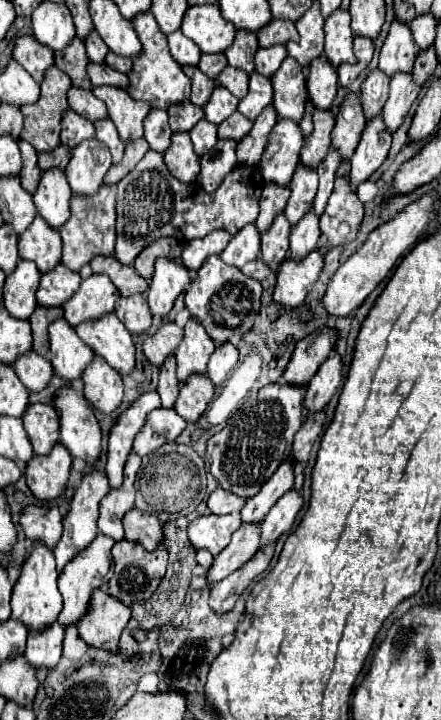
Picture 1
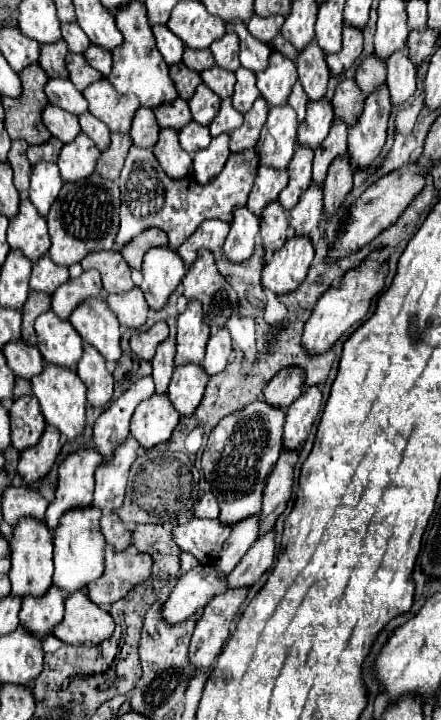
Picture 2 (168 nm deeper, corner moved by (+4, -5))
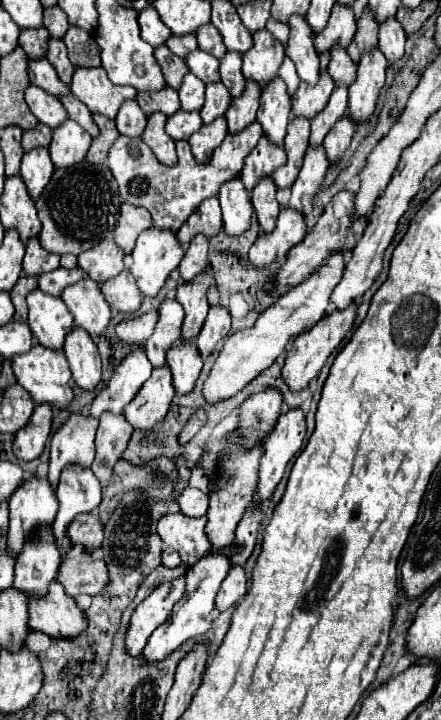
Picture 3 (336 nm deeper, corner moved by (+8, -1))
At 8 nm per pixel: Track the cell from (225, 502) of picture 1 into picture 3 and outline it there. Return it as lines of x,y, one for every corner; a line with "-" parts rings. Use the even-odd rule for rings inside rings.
185,488
185,492
179,496
179,508
187,516
205,516
209,508
207,492
197,488

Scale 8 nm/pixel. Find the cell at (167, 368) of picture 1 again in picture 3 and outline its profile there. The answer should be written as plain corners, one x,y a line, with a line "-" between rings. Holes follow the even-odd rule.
165,300
159,308
159,322
155,326
153,336
145,342
145,354
155,368
163,368
167,364
167,350
179,338
183,322
183,310
177,300

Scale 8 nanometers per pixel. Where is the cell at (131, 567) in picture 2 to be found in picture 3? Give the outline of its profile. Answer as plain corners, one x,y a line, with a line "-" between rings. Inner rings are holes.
75,544
69,558
63,558
57,578
71,598
81,594
95,596
109,584
109,570
103,558
95,558
85,546

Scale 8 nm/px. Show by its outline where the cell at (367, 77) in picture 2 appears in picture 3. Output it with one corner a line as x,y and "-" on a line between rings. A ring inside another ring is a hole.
367,8
361,16
361,20
357,20
357,34
347,50
347,54
353,58
355,64
359,64
361,56
373,48
377,48
379,44
379,38
377,38
377,32
379,32
379,26
377,22
373,20
373,12

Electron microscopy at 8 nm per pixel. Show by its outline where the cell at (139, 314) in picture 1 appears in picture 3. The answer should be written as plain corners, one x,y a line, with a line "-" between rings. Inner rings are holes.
123,270
117,278
111,278
109,282
105,282
101,290
109,306
117,308
119,312
133,314
141,306
141,292
129,270

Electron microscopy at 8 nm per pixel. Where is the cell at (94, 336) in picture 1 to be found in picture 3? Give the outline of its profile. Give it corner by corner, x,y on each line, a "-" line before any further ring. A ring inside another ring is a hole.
83,278
81,282
67,286
61,298
71,310
75,326
85,328
93,340
99,340
111,320
111,308
105,302
99,284
91,278

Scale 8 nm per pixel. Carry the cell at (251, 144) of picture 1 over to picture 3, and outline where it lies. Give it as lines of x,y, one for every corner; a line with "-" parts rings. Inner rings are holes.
247,82
241,98
233,98
229,110
225,112
231,134
239,134
241,130
245,130
245,126
253,124
255,112
259,108
259,96
261,96
261,86
257,82

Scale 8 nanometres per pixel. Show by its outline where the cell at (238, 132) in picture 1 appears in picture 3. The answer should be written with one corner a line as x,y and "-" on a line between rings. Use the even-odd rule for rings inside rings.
217,82
217,84
209,84
207,92
205,92
205,106
201,108
201,120
203,124
211,124
215,118
225,116
227,108
231,106
231,96
229,90

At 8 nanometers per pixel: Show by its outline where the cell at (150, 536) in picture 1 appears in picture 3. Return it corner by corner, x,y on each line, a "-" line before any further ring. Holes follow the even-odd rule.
93,510
89,514
79,514
73,520
73,526
69,526
69,538
75,544
83,544
87,550
101,548
105,532
103,532
103,522
99,518
99,512

